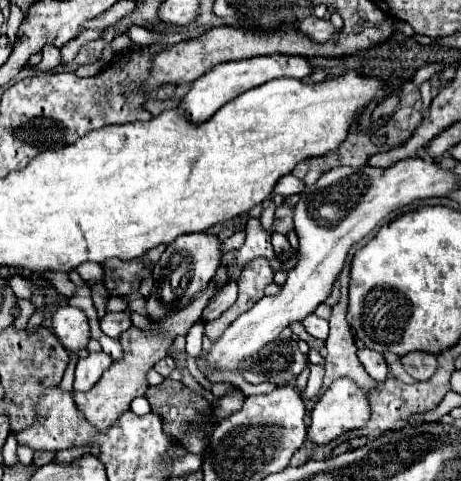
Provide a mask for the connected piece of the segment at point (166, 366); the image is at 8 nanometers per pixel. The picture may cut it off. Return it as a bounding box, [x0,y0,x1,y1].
[154,356,176,378]

